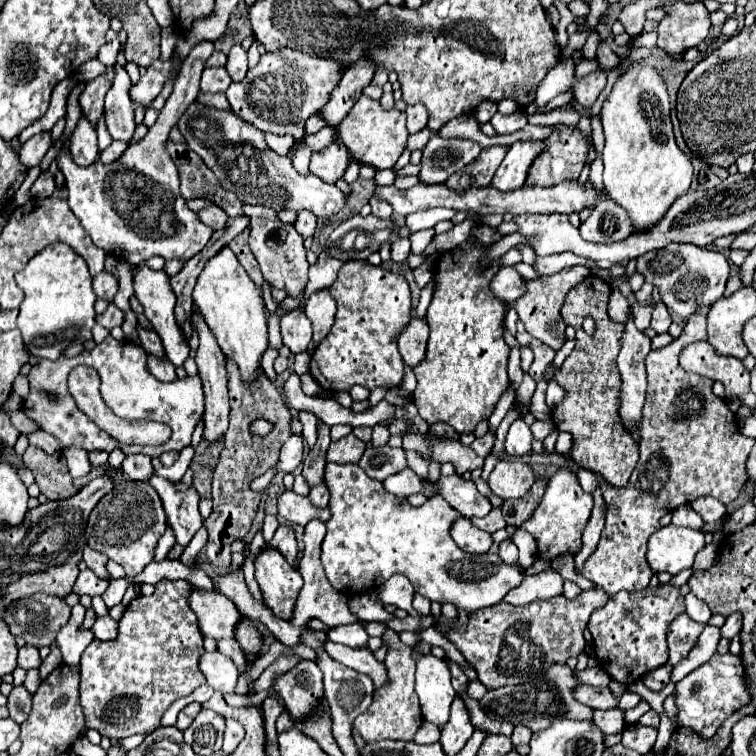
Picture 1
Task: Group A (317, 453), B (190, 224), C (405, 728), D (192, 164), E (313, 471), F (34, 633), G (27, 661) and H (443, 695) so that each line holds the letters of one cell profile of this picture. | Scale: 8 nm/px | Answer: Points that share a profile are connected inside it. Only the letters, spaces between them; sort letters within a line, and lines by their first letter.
A E
B
C
D
F
G
H

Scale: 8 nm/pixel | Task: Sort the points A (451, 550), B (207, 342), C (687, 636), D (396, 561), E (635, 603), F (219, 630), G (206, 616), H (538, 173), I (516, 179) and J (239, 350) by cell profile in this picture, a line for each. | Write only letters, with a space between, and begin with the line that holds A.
A D
B
C
E
F G
H
I
J

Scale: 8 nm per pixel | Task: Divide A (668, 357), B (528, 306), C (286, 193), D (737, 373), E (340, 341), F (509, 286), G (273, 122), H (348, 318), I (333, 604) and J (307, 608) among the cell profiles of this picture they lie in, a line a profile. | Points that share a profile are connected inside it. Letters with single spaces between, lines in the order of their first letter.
A
B
C
D
E H
F
G
I J

